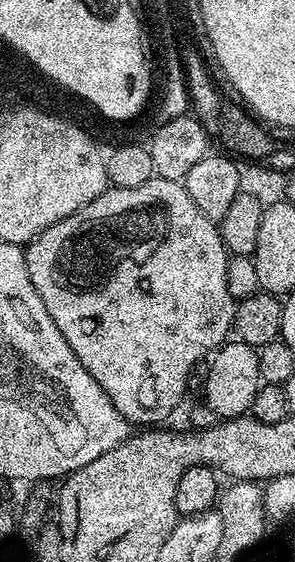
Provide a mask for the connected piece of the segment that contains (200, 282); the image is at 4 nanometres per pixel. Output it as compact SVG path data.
M152 176L149 181L142 183L142 187L108 189L102 195L98 195L98 199L86 203L86 207L82 207L74 215L46 227L42 235L35 237L26 246L24 258L26 267L30 271L30 283L34 283L34 291L38 291L42 303L46 303L46 311L50 311L50 319L58 323L58 331L66 335L66 343L70 343L70 351L78 355L82 367L90 371L98 387L106 391L106 395L112 400L117 411L133 426L148 427L153 423L163 422L160 421L163 417L170 416L179 407L180 400L188 389L188 376L191 375L196 360L204 352L207 354L213 346L219 347L225 344L226 338L233 332L232 320L236 314L237 300L230 295L230 289L227 287L230 254L224 248L217 222L206 219L206 215L202 215L202 211L194 207L194 199L190 199L190 195L179 181Z

